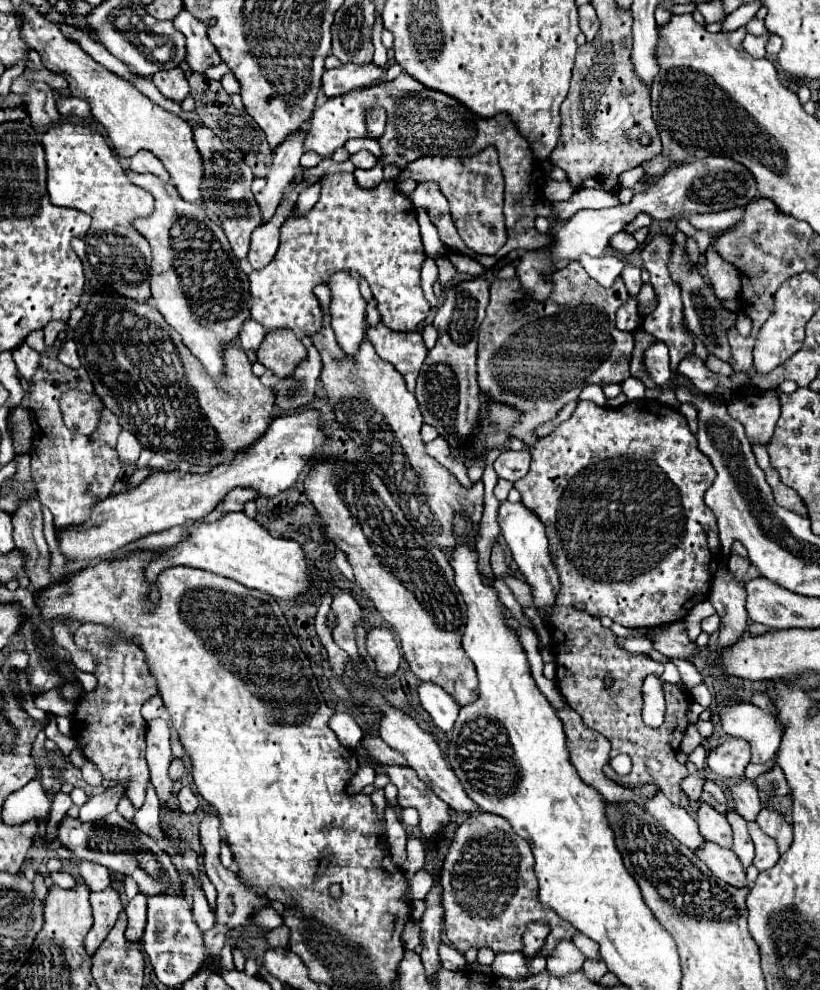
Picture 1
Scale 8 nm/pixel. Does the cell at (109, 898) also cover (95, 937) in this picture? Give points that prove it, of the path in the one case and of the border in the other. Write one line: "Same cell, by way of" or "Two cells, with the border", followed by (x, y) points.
Same cell, by way of (106, 908), (99, 931)

